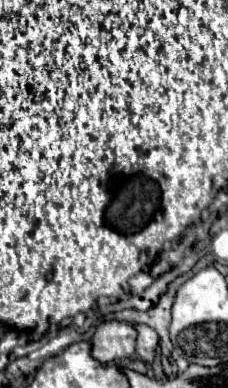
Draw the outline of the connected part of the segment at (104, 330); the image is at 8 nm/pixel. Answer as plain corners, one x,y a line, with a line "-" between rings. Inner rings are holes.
106,320
98,324
94,336
92,336
92,356
102,362
114,362
120,358
132,358
136,354
134,348
136,330
128,322
120,320

